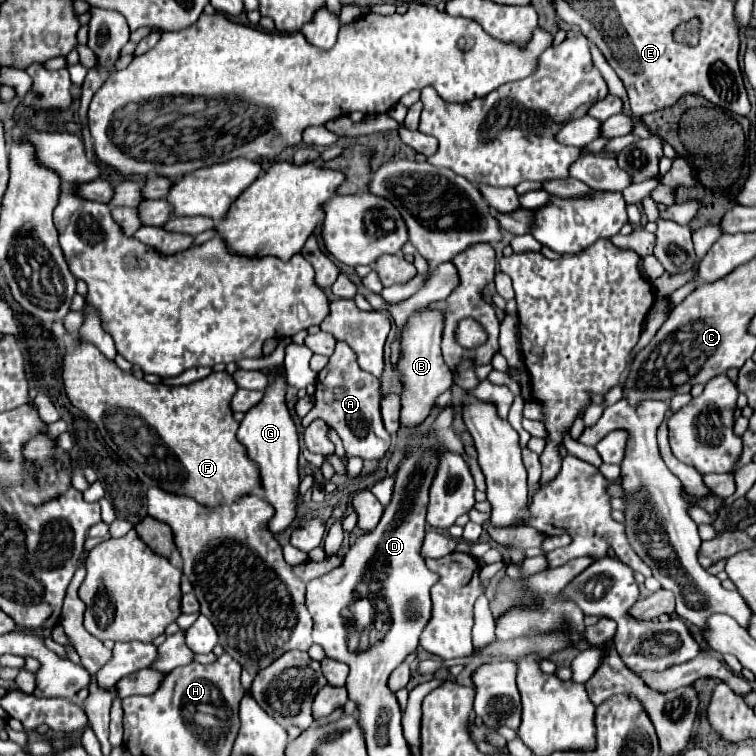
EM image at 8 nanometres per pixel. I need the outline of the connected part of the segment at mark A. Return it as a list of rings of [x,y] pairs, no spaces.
[[[338,342],[334,354],[330,356],[324,370],[318,372],[316,384],[316,406],[302,418],[302,426],[307,428],[314,418],[326,420],[344,442],[346,458],[358,456],[362,460],[382,460],[390,446],[390,434],[386,432],[380,418],[380,384],[368,372],[362,372],[356,362],[356,352],[346,344]]]

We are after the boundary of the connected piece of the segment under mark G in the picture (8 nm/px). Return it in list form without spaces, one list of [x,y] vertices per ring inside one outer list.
[[[276,372],[272,376],[272,380],[268,382],[262,400],[246,412],[246,416],[238,428],[240,444],[244,444],[248,448],[248,456],[260,466],[264,500],[268,500],[276,510],[274,520],[270,520],[272,534],[278,534],[294,520],[294,510],[296,510],[296,502],[298,502],[296,488],[300,484],[300,478],[298,478],[298,432],[296,432],[294,420],[288,412],[288,406],[286,406],[286,390],[288,390],[288,380],[284,378],[282,372]]]

